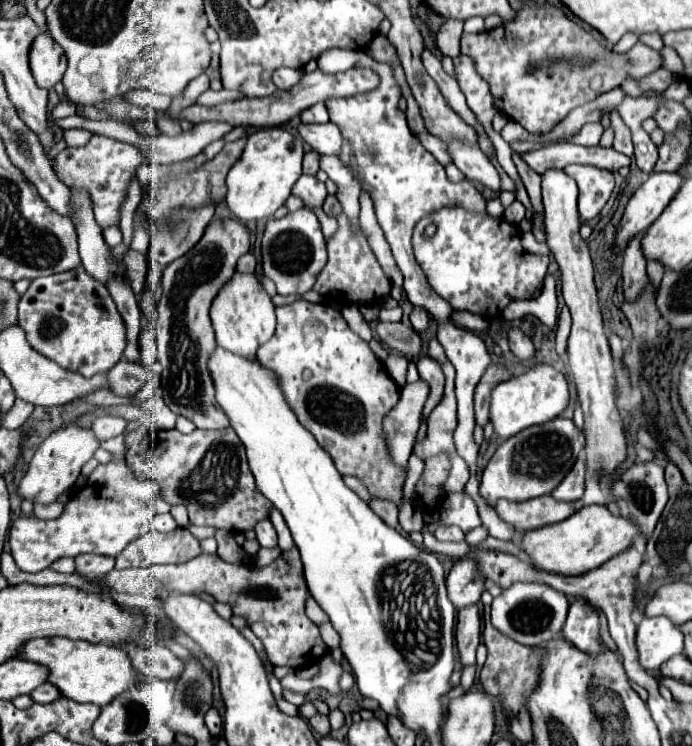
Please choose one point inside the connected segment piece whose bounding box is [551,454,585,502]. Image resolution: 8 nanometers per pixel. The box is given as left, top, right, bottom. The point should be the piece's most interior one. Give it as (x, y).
(571, 489)

